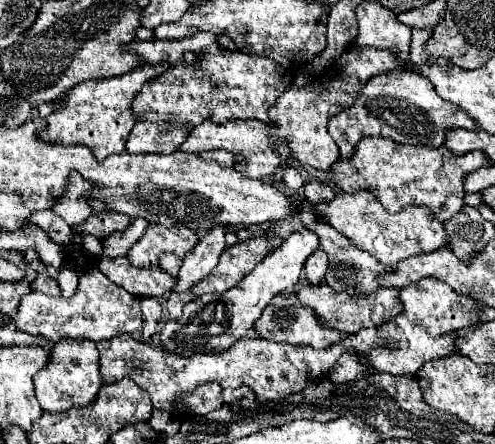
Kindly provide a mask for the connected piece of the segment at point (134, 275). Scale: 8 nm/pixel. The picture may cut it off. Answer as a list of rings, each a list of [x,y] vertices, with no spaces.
[[[101,256],[97,260],[97,268],[105,272],[107,278],[111,278],[115,284],[125,288],[127,292],[145,298],[145,296],[163,296],[165,292],[171,292],[175,288],[175,278],[161,270],[159,264],[151,268],[135,268],[127,256],[109,258]]]

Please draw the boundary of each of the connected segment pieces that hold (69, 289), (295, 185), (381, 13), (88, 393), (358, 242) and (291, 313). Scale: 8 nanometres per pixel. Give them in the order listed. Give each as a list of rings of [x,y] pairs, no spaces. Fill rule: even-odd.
[[[59,270],[57,282],[59,282],[59,288],[61,288],[61,296],[63,298],[69,298],[71,294],[75,294],[77,280],[79,280],[79,274],[75,270]]]
[[[285,168],[283,182],[287,184],[287,188],[289,188],[291,192],[299,192],[299,188],[303,186],[303,178],[301,178],[301,174],[299,174],[297,170],[293,170],[293,168]]]
[[[363,2],[357,6],[359,34],[357,46],[375,46],[375,48],[397,48],[399,60],[407,60],[411,44],[411,28],[399,24],[395,12],[381,6],[379,2]]]
[[[59,340],[51,352],[49,364],[39,370],[33,378],[37,400],[43,412],[67,412],[69,408],[81,408],[95,402],[103,380],[99,378],[99,352],[95,342],[75,342]]]
[[[341,192],[329,202],[313,204],[313,214],[321,222],[333,226],[337,232],[347,236],[357,248],[379,258],[383,264],[397,264],[415,254],[433,252],[451,244],[443,222],[439,222],[427,208],[405,206],[401,212],[391,214],[383,210],[383,206],[379,206],[379,202],[375,202],[375,198],[371,198],[371,194],[367,192]]]
[[[289,292],[289,294],[277,294],[267,310],[263,310],[261,318],[253,324],[253,328],[257,330],[259,338],[263,340],[273,340],[273,342],[287,342],[287,344],[295,344],[295,346],[311,346],[315,350],[323,350],[323,348],[329,348],[341,340],[345,340],[349,334],[345,332],[339,332],[339,330],[333,330],[333,328],[327,328],[323,326],[317,316],[315,316],[315,310],[309,308],[309,306],[303,306],[295,292]]]

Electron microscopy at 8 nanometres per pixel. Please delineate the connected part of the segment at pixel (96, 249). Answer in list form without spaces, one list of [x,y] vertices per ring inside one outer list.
[[[81,234],[81,238],[83,238],[83,250],[85,250],[89,256],[101,256],[101,254],[103,254],[101,240],[99,240],[99,238],[91,238],[89,234]]]

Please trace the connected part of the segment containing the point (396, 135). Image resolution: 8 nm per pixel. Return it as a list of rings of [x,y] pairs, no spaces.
[[[395,70],[395,74],[381,74],[379,78],[373,78],[371,82],[367,82],[367,86],[363,88],[363,94],[357,100],[357,106],[351,106],[347,110],[343,110],[343,114],[337,114],[335,118],[331,118],[329,122],[329,134],[333,136],[333,140],[339,146],[341,158],[339,160],[349,160],[355,154],[355,148],[359,144],[361,138],[365,136],[381,136],[381,138],[391,138],[393,142],[399,144],[421,144],[421,146],[433,146],[433,148],[441,148],[445,144],[447,132],[453,128],[479,128],[479,124],[459,106],[455,106],[453,102],[443,100],[437,92],[435,86],[419,74],[399,74],[399,70]]]

